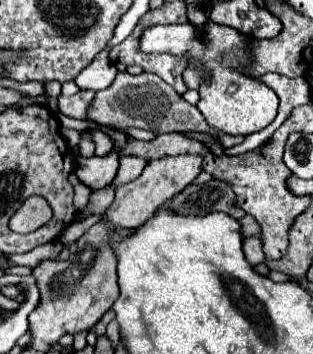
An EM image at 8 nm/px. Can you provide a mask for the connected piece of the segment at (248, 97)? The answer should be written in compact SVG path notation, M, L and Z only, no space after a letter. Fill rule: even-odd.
M209 19L203 29L197 29L193 23L147 27L139 39L139 51L153 55L169 53L185 57L187 67L197 65L199 71L205 71L205 79L199 87L201 99L197 107L203 113L207 125L227 135L251 135L267 127L275 119L279 105L279 97L275 95L275 91L247 73L247 67L251 67L253 63L249 45L251 41L253 37L243 37L239 31L217 25Z

